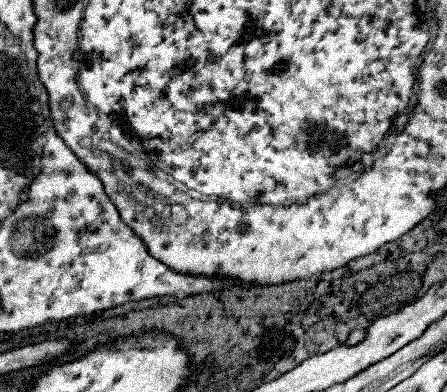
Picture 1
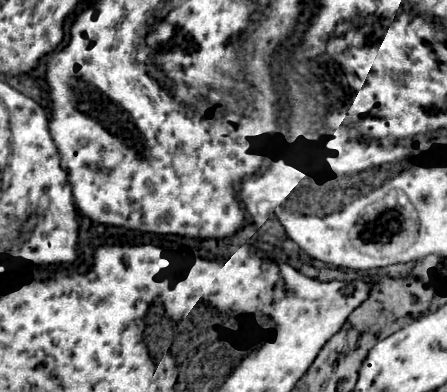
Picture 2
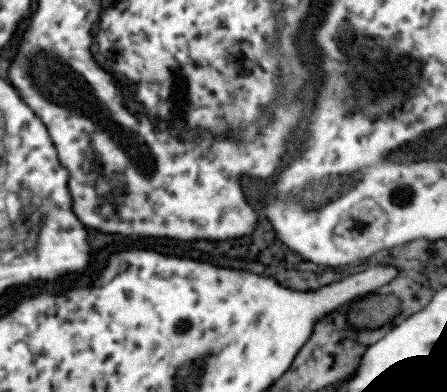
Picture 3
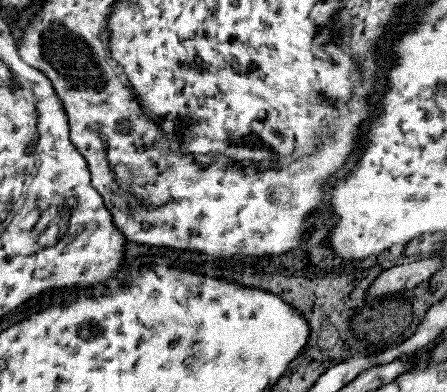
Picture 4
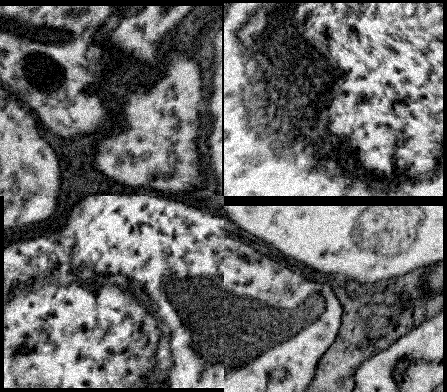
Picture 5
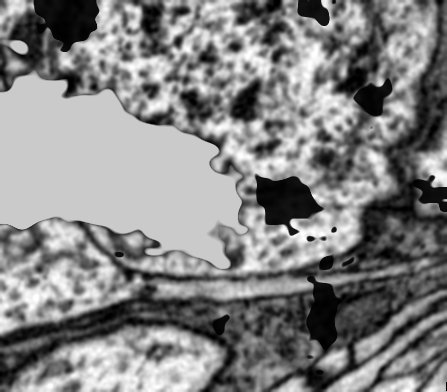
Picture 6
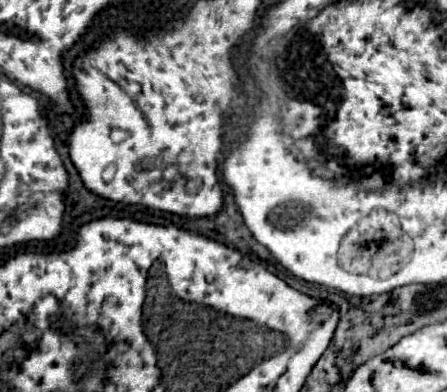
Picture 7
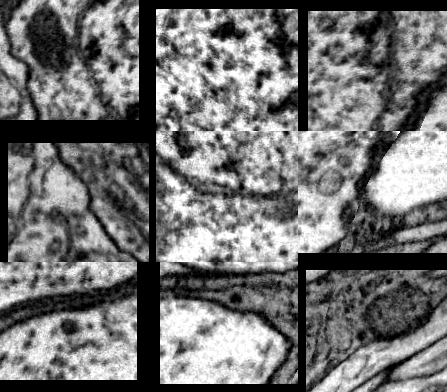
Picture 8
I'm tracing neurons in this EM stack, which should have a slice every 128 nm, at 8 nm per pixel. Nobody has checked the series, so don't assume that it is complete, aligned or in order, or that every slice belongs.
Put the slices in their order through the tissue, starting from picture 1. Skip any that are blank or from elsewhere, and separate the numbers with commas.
1, 6, 8, 4, 3, 2, 7, 5

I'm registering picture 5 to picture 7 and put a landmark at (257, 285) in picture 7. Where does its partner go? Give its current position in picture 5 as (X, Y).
(263, 274)

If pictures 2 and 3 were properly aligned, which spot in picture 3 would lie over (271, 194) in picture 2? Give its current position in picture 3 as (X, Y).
(259, 177)

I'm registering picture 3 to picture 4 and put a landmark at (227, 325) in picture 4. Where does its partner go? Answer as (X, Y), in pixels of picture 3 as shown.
(214, 325)

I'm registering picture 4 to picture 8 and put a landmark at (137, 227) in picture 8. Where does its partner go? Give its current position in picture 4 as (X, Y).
(134, 201)

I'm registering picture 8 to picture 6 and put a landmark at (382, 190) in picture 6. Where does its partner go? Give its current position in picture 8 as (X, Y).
(406, 147)

